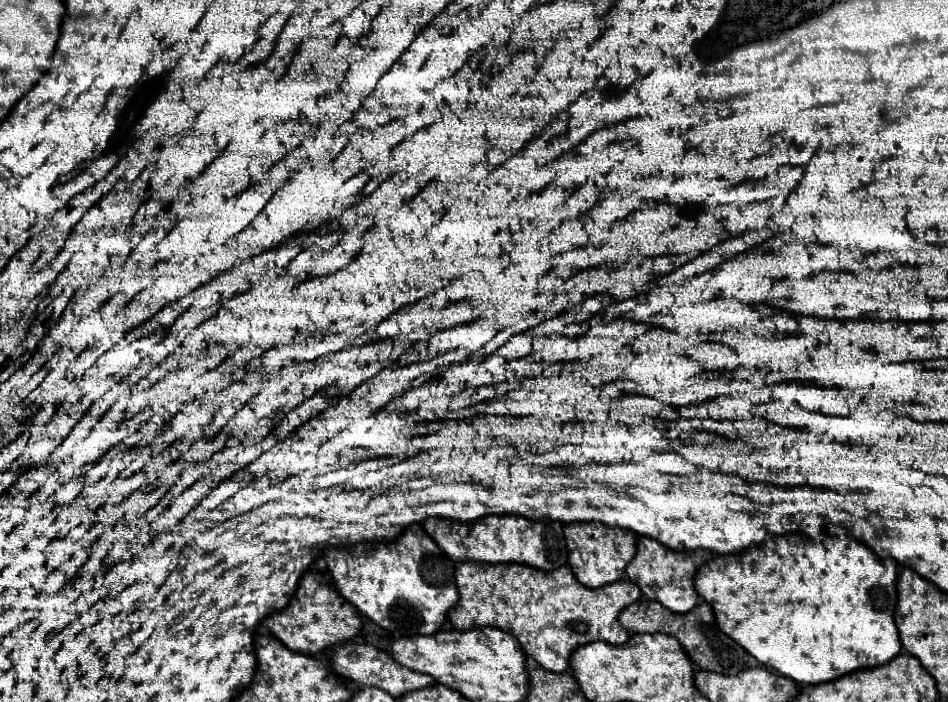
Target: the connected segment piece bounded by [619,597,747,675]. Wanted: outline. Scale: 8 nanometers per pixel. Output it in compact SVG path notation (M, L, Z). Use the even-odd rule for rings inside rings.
M643 597L637 603L623 609L621 615L619 615L619 621L629 633L667 633L667 635L677 637L679 643L683 645L683 649L689 653L689 657L695 661L695 665L699 669L721 673L721 675L737 675L743 669L747 669L745 649L741 649L733 639L729 639L717 627L713 609L705 601L699 603L697 607L693 607L689 613L679 615L679 613L673 613L673 611L665 609L661 603L647 601Z

